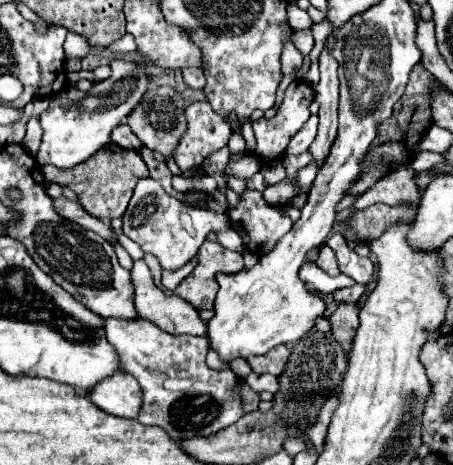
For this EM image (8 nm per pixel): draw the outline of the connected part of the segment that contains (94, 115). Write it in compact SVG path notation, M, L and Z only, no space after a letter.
M113 60L111 70L111 78L93 84L93 88L87 92L63 90L51 98L49 108L43 112L43 140L39 146L37 164L53 164L61 170L81 164L109 142L111 130L119 126L141 102L151 82L145 76L145 66L137 66L125 60Z

